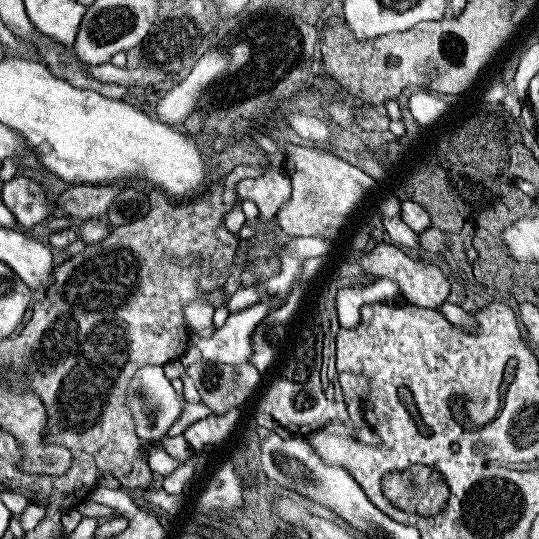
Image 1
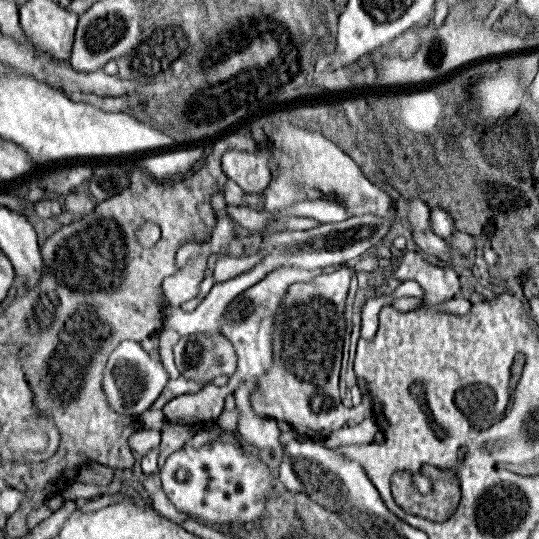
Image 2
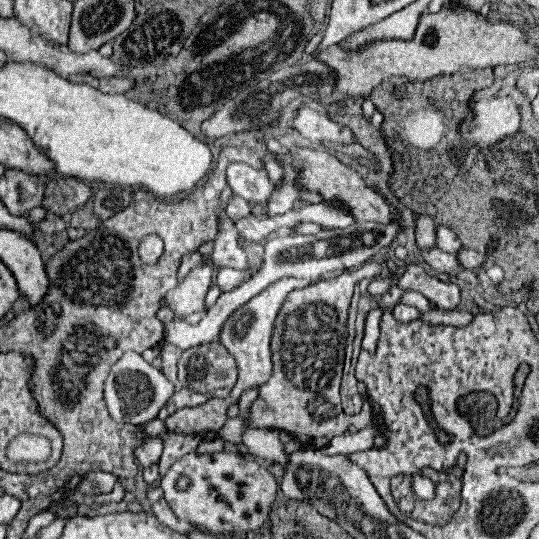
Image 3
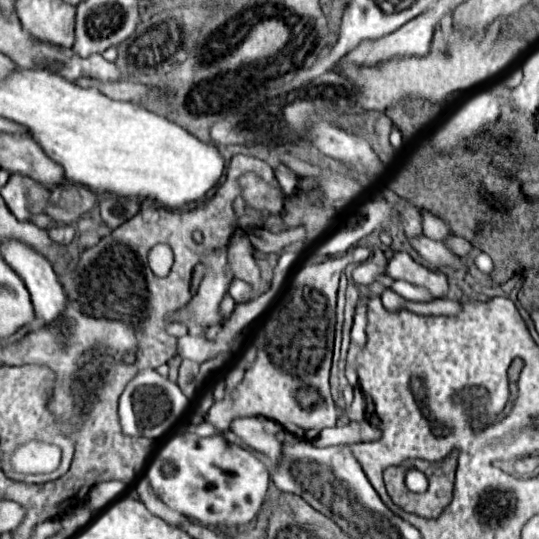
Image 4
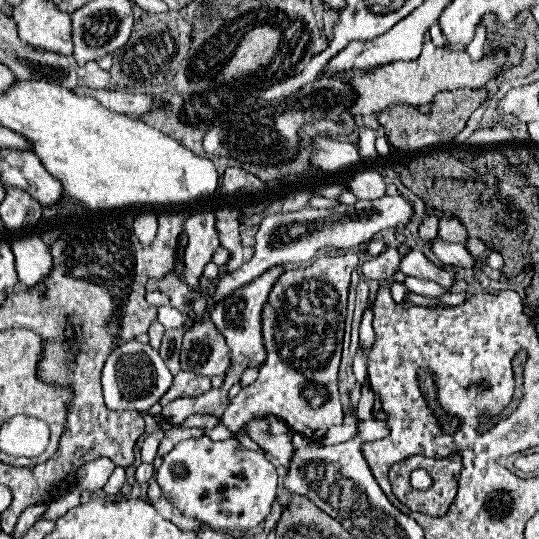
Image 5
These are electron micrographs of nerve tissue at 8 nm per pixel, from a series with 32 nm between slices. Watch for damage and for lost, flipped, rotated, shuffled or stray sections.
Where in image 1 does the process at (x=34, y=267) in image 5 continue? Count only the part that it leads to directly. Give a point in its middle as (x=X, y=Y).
(x=31, y=260)

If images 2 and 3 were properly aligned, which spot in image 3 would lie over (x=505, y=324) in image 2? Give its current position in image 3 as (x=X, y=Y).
(x=508, y=336)

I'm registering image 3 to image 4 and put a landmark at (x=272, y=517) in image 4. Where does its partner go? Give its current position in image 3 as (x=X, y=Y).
(x=280, y=525)

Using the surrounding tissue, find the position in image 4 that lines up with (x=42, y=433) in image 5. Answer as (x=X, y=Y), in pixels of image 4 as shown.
(x=53, y=454)

